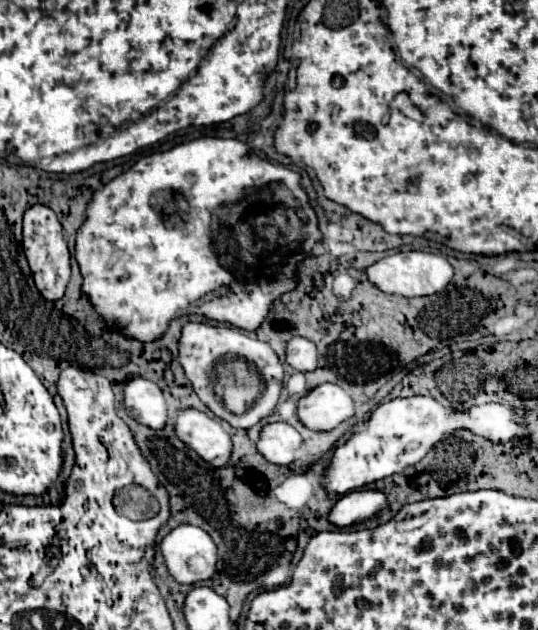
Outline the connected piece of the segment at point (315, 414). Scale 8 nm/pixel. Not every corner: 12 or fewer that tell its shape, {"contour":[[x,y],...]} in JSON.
{"contour":[[322,383],[298,401],[300,423],[330,431],[352,415],[350,395]]}

